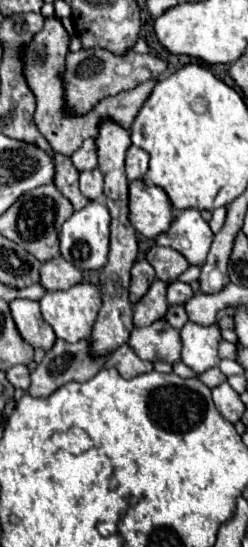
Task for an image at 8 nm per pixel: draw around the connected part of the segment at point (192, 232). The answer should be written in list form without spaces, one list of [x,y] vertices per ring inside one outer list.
[[[184,210],[178,218],[174,218],[170,230],[156,238],[156,244],[174,248],[182,256],[186,256],[192,266],[202,266],[210,250],[212,238],[214,234],[208,222],[202,220],[200,212]]]

